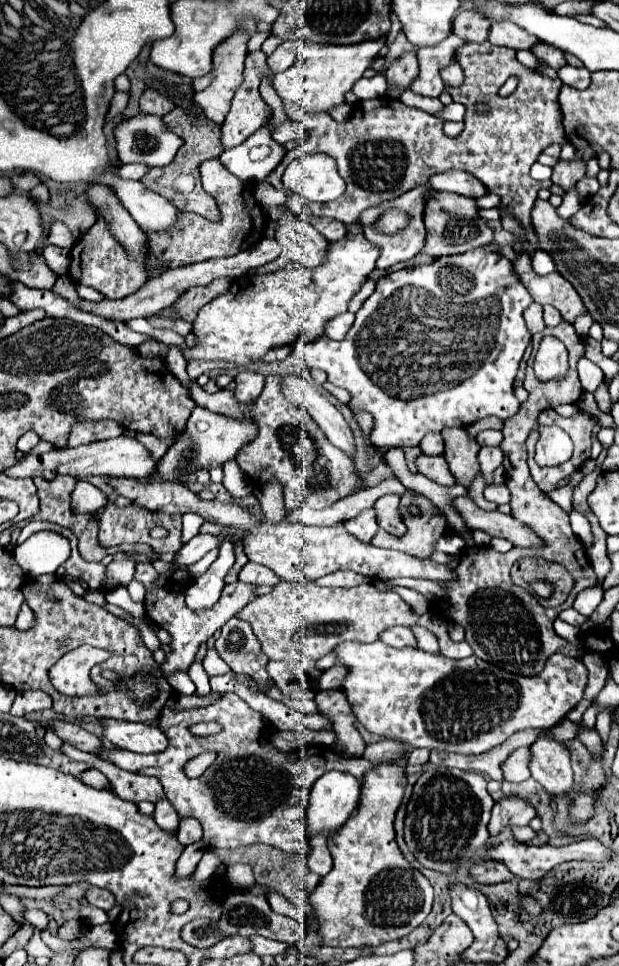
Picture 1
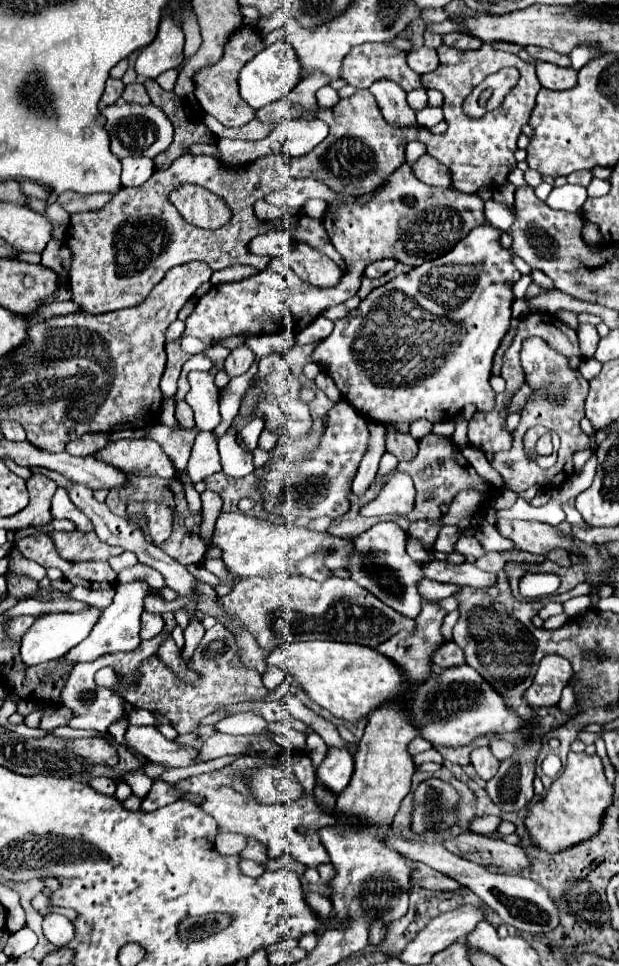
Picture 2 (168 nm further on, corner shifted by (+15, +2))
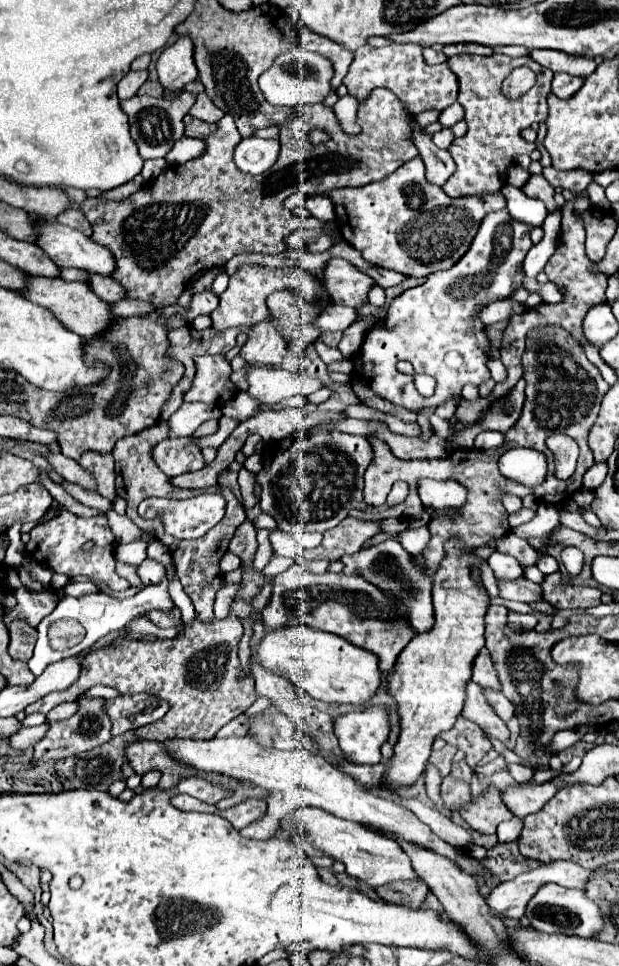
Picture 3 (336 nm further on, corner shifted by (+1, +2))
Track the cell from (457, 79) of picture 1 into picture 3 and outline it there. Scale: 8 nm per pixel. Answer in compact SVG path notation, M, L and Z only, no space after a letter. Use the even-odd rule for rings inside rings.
M426 47L424 49L424 61L428 63L428 65L440 65L440 63L444 63L448 57L442 53L442 51L434 51L434 49L430 49L430 47Z

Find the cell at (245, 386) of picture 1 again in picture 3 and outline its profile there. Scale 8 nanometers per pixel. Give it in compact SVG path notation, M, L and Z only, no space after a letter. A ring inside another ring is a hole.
M266 319L258 323L252 333L248 335L246 345L240 351L240 357L246 363L262 363L262 365L280 365L286 357L288 349L282 341L280 331L272 323L272 319Z

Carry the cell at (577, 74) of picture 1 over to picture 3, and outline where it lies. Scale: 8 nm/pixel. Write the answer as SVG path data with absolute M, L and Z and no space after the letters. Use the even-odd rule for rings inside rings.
M554 73L552 93L558 95L560 99L568 99L568 97L572 97L582 85L584 85L584 77L576 77L576 75L568 75L568 73Z

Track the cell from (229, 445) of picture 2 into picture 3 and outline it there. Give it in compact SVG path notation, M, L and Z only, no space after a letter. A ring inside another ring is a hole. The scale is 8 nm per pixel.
M246 365L246 379L248 379L248 395L258 401L258 407L264 411L288 397L294 395L310 395L322 389L320 379L312 379L304 373L290 373L284 369L268 369Z

